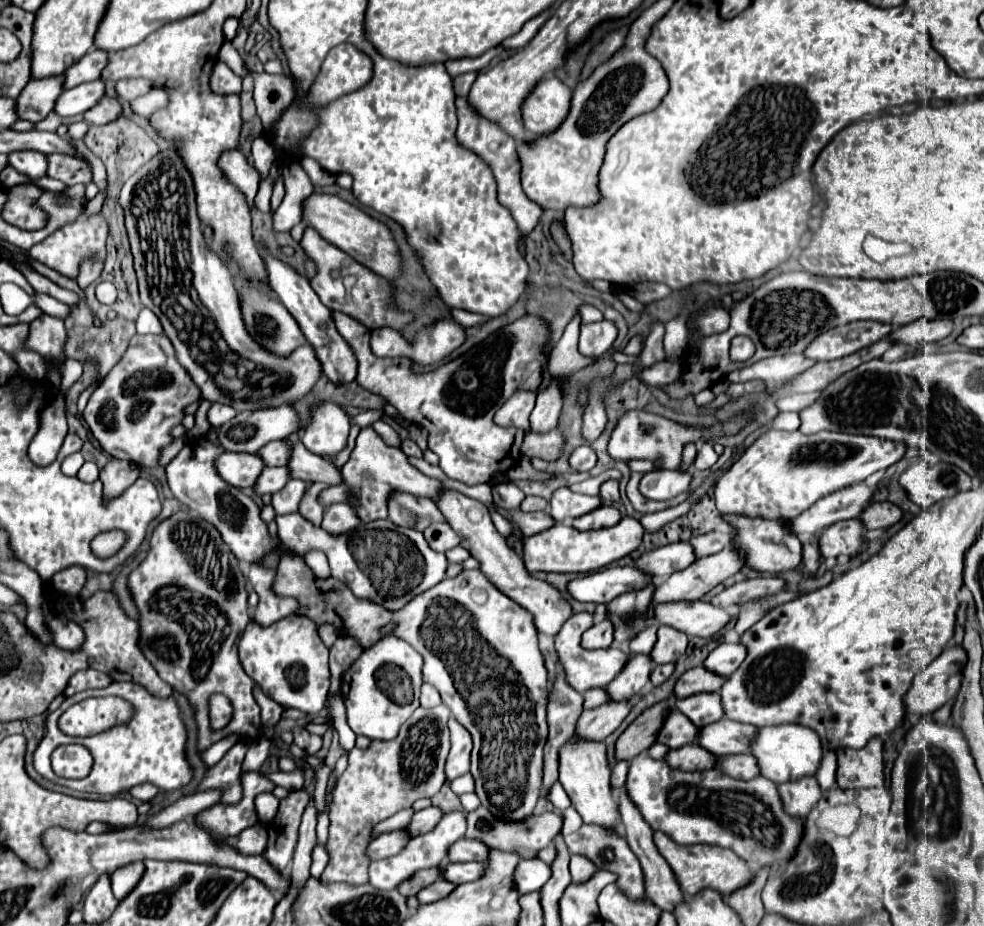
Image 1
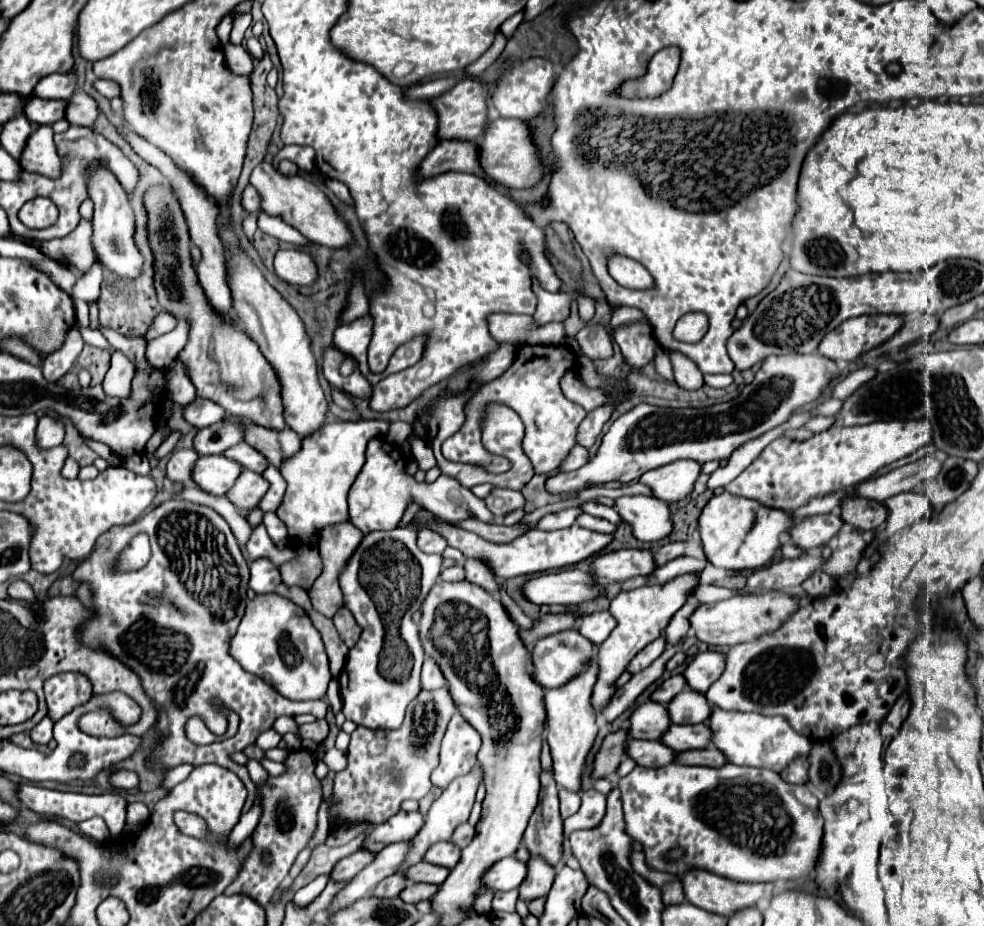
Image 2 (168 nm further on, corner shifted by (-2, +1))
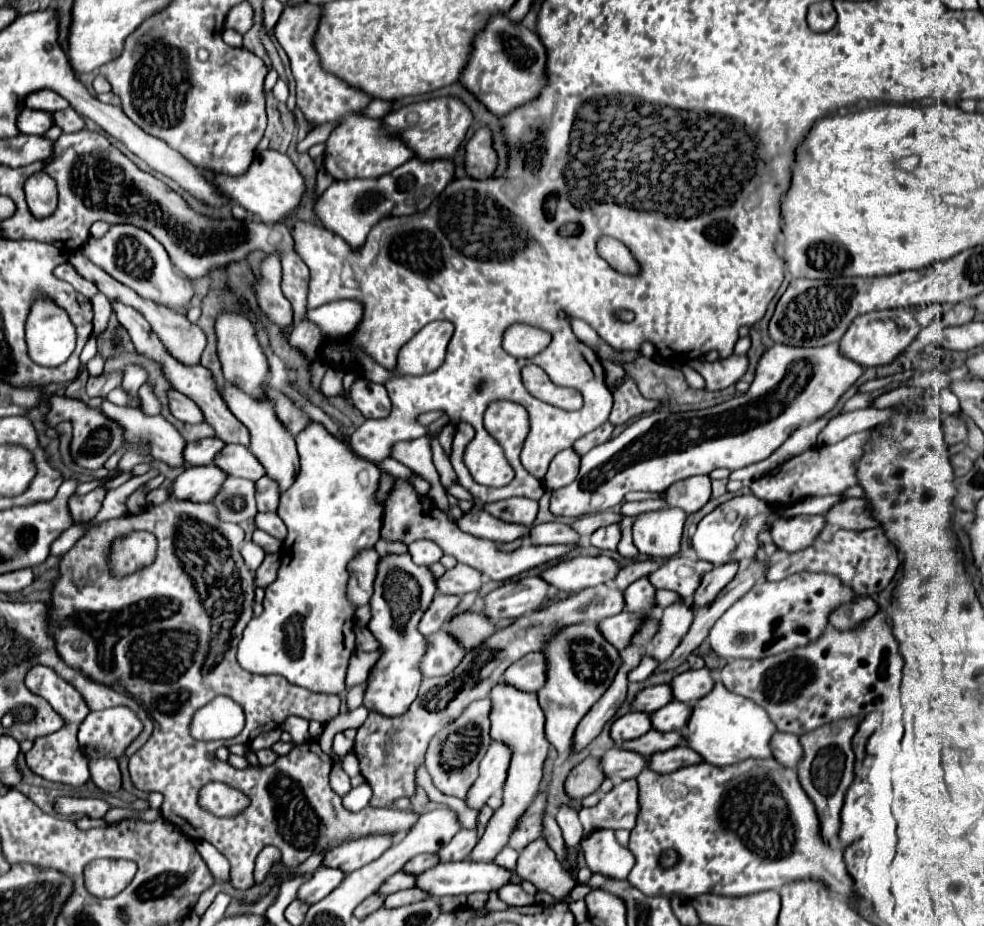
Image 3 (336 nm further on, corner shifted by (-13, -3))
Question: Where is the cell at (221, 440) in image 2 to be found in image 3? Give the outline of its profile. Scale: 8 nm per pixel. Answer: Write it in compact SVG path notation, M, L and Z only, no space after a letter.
M212 436L212 438L202 438L202 440L196 440L196 442L190 442L186 446L186 462L190 462L190 466L206 466L206 464L212 464L216 454L222 452L226 444Z

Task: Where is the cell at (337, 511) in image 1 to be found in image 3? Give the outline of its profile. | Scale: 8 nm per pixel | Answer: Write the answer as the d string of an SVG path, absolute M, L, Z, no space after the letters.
M374 548L360 550L352 562L348 564L348 586L346 586L346 598L354 608L366 606L372 594L374 584L374 566L378 564L378 552Z

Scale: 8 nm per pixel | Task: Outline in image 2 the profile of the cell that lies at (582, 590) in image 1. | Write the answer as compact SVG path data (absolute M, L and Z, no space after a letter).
M563 570L529 578L521 594L533 604L581 604L601 594L601 584L583 570Z

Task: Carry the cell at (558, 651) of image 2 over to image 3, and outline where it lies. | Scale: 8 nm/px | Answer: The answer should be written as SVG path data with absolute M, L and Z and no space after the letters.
M544 652L526 654L522 660L514 662L504 674L504 682L524 690L524 692L538 692L548 678L548 660Z

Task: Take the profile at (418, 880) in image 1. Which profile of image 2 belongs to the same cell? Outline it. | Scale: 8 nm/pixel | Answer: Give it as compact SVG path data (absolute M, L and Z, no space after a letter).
M393 874L393 876L389 876L377 884L377 888L373 890L373 896L395 898L399 894L399 890L403 890L403 886L405 886L405 878L401 874Z

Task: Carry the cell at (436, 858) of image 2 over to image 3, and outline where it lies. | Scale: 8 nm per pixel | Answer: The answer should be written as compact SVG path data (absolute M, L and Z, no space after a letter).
M420 854L418 858L412 858L406 864L406 872L410 872L410 874L422 874L428 868L434 868L436 864L440 864L440 858L436 854Z

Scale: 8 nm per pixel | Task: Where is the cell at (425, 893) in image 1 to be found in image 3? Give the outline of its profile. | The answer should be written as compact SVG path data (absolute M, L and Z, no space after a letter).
M410 888L410 890L402 890L402 892L396 892L396 894L386 896L384 906L386 906L386 908L398 908L398 906L422 902L422 900L426 900L426 898L430 898L428 892L424 892L424 890L420 890L420 888Z

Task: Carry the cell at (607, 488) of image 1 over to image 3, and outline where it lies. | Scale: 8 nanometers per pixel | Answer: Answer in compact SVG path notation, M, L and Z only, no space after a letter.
M660 508L642 512L634 518L634 546L640 554L670 558L680 550L686 512L678 508Z

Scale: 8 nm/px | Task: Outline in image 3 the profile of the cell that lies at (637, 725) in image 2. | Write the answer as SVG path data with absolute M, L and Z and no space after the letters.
M628 712L624 716L620 716L612 728L610 728L610 736L620 742L620 740L636 740L644 734L648 734L652 730L652 720L650 714L646 712Z

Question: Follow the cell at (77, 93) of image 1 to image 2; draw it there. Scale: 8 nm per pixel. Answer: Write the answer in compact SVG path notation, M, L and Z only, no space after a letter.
M31 98L25 102L25 118L35 124L53 124L63 118L67 102L61 100L41 100L41 98Z

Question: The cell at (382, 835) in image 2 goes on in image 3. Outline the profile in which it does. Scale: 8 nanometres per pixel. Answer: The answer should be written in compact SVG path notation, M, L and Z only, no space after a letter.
M370 834L364 838L348 840L336 846L334 850L330 850L322 864L352 872L376 860L380 854L384 854L392 846L392 842L394 842L392 834Z

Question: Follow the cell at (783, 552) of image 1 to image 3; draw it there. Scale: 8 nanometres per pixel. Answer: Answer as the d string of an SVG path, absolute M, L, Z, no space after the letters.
M752 494L734 496L700 520L698 530L692 536L692 548L696 550L696 556L700 560L712 562L714 566L722 566L728 562L754 560L758 548L762 548L758 534L768 530L770 516L772 516L772 508L768 506L768 502L762 502L760 498L754 498Z

